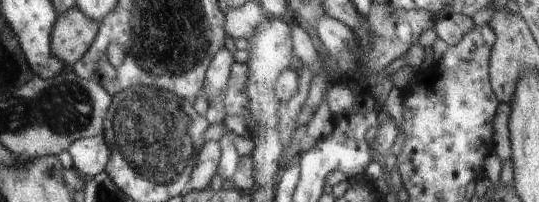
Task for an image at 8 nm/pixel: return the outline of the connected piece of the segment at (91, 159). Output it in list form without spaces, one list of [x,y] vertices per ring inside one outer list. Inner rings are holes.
[[[103,135],[80,138],[69,147],[68,152],[73,158],[74,168],[85,179],[106,172],[110,152]]]

